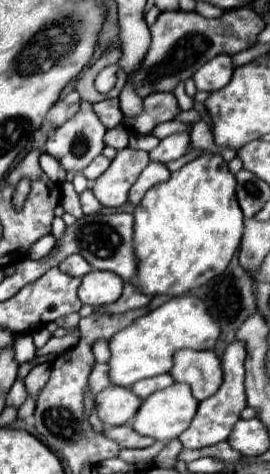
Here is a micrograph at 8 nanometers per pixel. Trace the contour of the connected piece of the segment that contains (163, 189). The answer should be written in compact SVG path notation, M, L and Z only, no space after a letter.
M205 153L181 167L181 171L171 173L171 177L151 187L139 207L135 207L135 251L139 257L139 271L133 279L133 283L139 287L139 291L149 295L183 295L189 289L201 287L209 279L221 275L225 267L229 265L231 257L239 249L245 217L241 215L241 207L237 203L235 195L235 175L229 171L225 159L217 153Z

